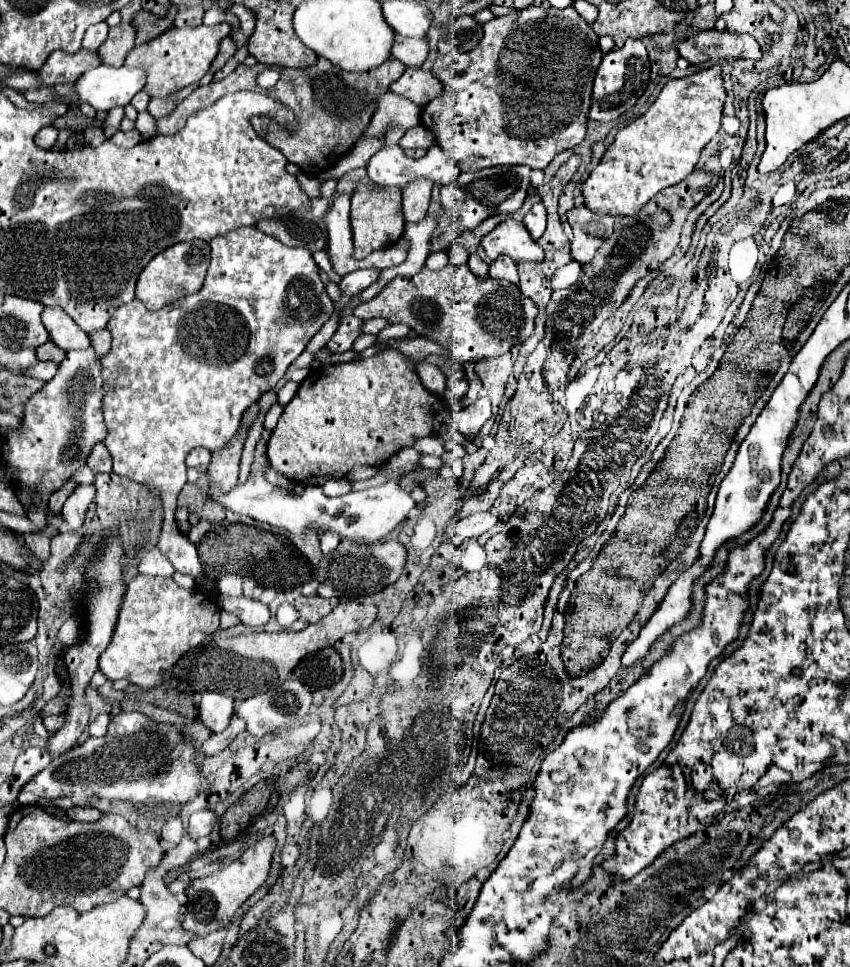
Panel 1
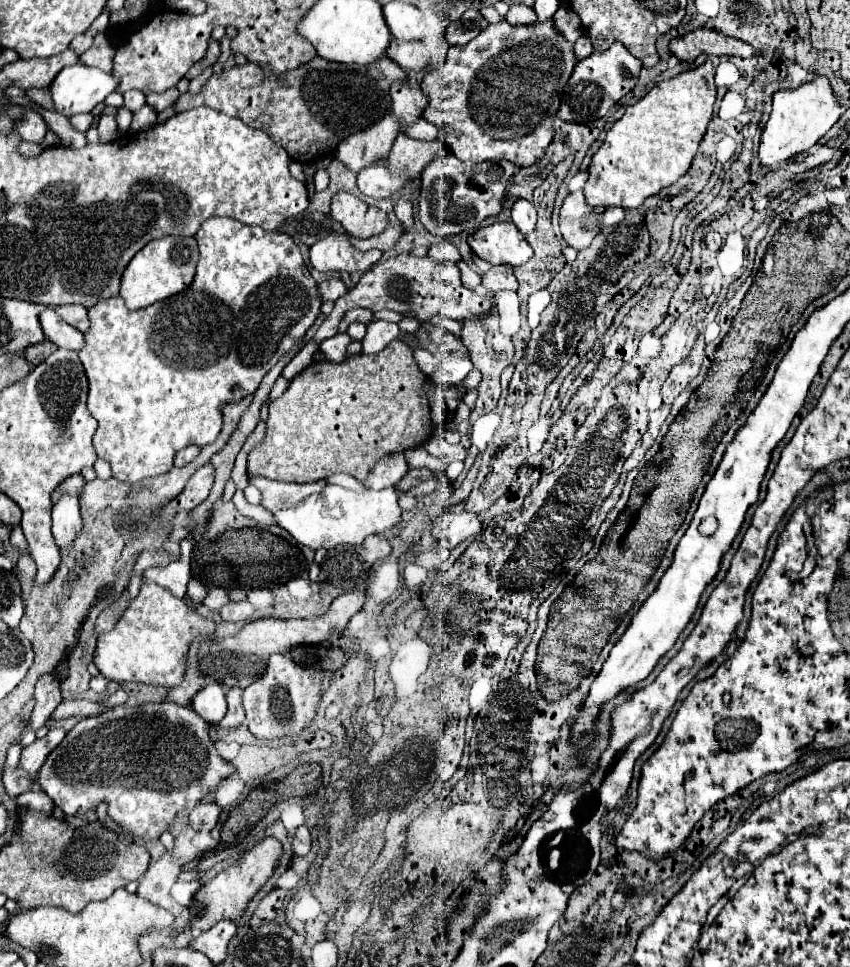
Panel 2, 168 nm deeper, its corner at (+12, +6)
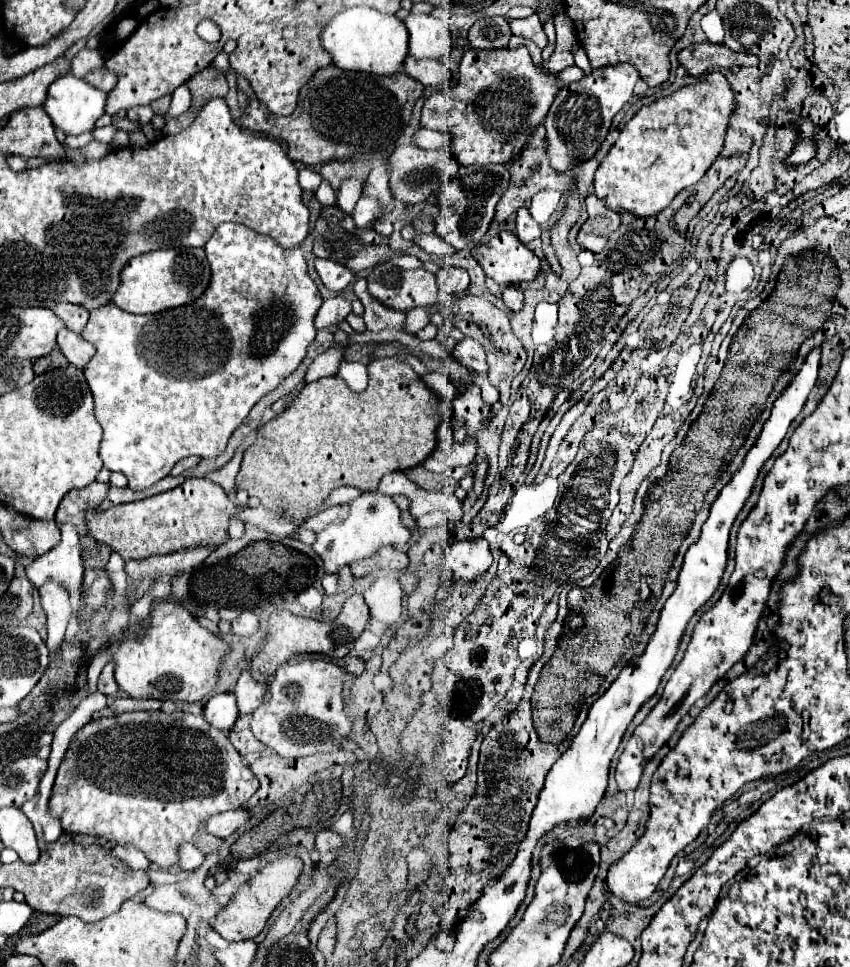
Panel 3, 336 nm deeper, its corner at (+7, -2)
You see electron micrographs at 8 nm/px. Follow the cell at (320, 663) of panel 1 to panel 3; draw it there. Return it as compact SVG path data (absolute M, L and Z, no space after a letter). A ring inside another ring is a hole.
M343 658L341 666L347 674L353 674L353 676L359 676L365 670L365 664L359 658Z

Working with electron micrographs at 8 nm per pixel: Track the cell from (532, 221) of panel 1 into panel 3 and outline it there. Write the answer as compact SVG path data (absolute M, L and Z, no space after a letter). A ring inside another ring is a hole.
M519 208L519 212L517 212L517 228L515 228L515 234L519 236L519 240L523 244L529 244L533 238L539 238L541 236L541 228L531 218L531 214L529 214L527 208Z

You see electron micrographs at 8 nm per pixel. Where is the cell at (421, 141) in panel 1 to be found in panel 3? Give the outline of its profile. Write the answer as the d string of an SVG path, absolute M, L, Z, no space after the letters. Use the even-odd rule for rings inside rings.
M421 128L421 130L415 132L415 144L419 148L443 148L443 146L449 144L449 136L441 134L437 130Z

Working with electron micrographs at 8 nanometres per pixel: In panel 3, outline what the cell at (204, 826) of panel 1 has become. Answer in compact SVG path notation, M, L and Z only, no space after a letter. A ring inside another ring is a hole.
M229 810L229 812L221 812L217 816L211 816L207 822L203 822L203 828L205 828L205 832L209 832L217 838L229 838L247 820L249 820L247 810Z

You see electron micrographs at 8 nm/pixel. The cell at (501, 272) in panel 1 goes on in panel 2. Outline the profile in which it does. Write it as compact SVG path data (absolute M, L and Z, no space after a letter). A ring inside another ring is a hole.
M494 266L490 272L484 274L482 278L482 286L488 292L500 292L500 290L516 290L518 288L518 280L512 274L510 266Z

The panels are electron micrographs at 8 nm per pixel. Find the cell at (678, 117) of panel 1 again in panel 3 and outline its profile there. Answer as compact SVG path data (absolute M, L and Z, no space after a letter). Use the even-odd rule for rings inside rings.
M721 72L707 74L699 84L683 86L681 90L655 100L649 106L643 106L621 130L617 142L611 146L609 154L601 160L595 172L595 194L605 200L605 206L617 214L629 212L633 216L655 216L671 204L671 200L683 188L697 184L707 168L713 164L721 152L725 130L729 124L729 114L733 110L735 96L729 82Z

